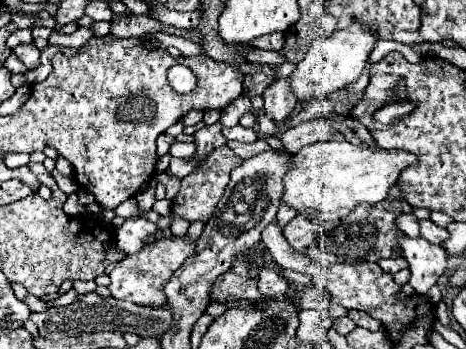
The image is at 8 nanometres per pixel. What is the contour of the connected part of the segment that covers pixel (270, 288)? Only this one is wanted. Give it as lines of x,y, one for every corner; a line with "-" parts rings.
262,268
258,272
258,290
262,296
276,296
276,294
284,294
288,288
288,282
274,270

